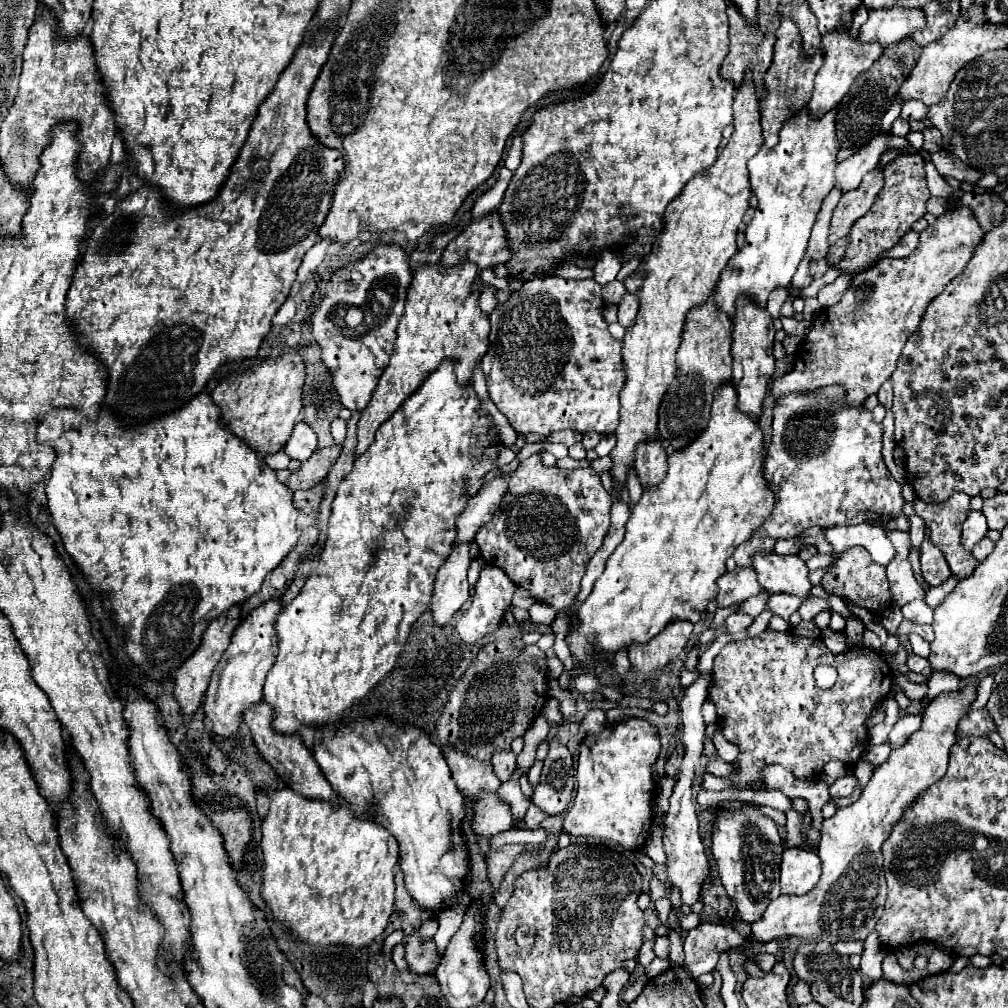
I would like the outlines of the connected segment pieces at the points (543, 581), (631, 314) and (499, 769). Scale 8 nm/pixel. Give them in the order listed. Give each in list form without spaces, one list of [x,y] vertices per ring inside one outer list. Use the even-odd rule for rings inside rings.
[[[534,454],[520,462],[518,470],[510,478],[510,486],[506,496],[502,498],[500,510],[494,514],[492,522],[484,524],[476,534],[476,544],[480,548],[480,556],[486,564],[502,568],[508,578],[526,588],[536,602],[550,604],[556,612],[568,612],[570,624],[576,624],[576,608],[572,608],[578,592],[580,580],[586,572],[590,558],[602,546],[604,536],[610,528],[610,506],[614,498],[600,484],[600,476],[592,468],[576,468],[576,470],[560,470],[556,466],[548,468],[542,464],[540,454]]]
[[[626,292],[624,298],[622,298],[622,302],[618,304],[618,322],[624,328],[628,328],[634,322],[636,312],[638,312],[638,300],[636,300],[636,296],[632,296],[630,292]]]
[[[500,752],[490,762],[494,764],[494,774],[504,782],[504,780],[508,780],[514,774],[516,754],[512,754],[512,752]]]

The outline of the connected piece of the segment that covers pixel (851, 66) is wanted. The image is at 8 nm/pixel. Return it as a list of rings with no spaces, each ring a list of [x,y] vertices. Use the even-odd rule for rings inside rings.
[[[838,28],[836,32],[824,34],[822,36],[822,46],[824,46],[824,64],[816,74],[814,94],[812,94],[812,100],[808,102],[808,108],[810,108],[812,116],[822,116],[830,108],[834,108],[844,98],[844,94],[848,92],[854,78],[858,74],[866,72],[882,52],[880,44],[860,44],[858,36],[850,34],[850,28]]]

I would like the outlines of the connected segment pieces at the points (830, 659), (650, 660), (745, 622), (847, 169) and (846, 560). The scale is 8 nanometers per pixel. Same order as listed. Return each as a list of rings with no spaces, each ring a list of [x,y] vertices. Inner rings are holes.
[[[764,630],[756,638],[746,638],[744,642],[726,644],[714,658],[714,680],[710,686],[708,700],[716,704],[720,724],[724,722],[722,734],[740,748],[738,770],[730,782],[742,790],[750,782],[762,778],[762,768],[768,764],[780,764],[790,770],[796,778],[806,780],[818,776],[822,766],[830,760],[858,762],[862,752],[852,752],[858,746],[868,744],[866,720],[872,710],[890,694],[892,670],[876,650],[866,646],[852,646],[842,654],[832,654],[822,638],[804,638],[794,632]],[[818,664],[830,664],[838,670],[838,680],[828,690],[818,690],[814,684],[814,668]]]
[[[672,620],[672,624],[668,624],[668,628],[664,628],[664,632],[654,636],[650,642],[632,642],[628,646],[632,668],[642,676],[648,676],[658,668],[664,668],[672,658],[682,654],[690,634],[692,624],[688,624],[688,620]]]
[[[736,612],[726,620],[726,630],[728,630],[728,634],[736,634],[740,630],[746,630],[752,622],[754,622],[754,616],[744,614],[744,612]]]
[[[880,132],[866,146],[862,146],[850,158],[846,158],[838,164],[838,168],[836,168],[836,186],[842,188],[842,192],[858,188],[860,182],[862,182],[862,176],[878,164],[884,150],[888,150],[888,148],[906,148],[906,146],[910,146],[906,138],[894,136],[892,132]]]
[[[856,546],[856,548],[850,548],[846,552],[842,552],[836,562],[826,570],[824,578],[822,578],[822,586],[826,592],[832,592],[832,594],[838,594],[838,596],[844,596],[848,600],[852,600],[854,604],[874,612],[874,614],[882,614],[884,608],[890,606],[892,598],[888,594],[888,578],[886,578],[886,566],[880,566],[876,564],[868,550],[862,548],[862,546]]]

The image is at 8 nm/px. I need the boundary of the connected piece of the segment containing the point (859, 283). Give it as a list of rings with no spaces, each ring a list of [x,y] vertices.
[[[964,206],[948,208],[944,214],[936,218],[932,226],[920,232],[920,242],[910,256],[896,258],[896,260],[884,258],[884,260],[878,260],[872,268],[858,272],[852,278],[840,302],[822,310],[814,318],[814,324],[802,342],[802,350],[796,356],[794,370],[772,380],[774,398],[790,394],[790,392],[808,392],[808,390],[816,390],[830,384],[846,386],[848,390],[846,402],[852,406],[860,406],[870,394],[876,394],[880,384],[886,382],[896,370],[900,352],[906,340],[916,332],[928,304],[944,290],[944,286],[952,278],[956,278],[966,268],[966,264],[970,262],[974,254],[974,248],[982,242],[984,234],[986,232],[980,228],[980,224],[976,224],[976,218],[972,216],[970,208],[964,208]]]

